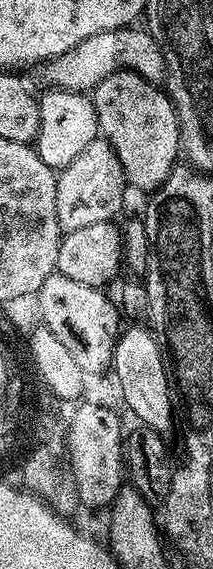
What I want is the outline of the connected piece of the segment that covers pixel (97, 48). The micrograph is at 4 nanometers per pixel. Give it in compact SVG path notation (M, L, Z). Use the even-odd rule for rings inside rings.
M129 26L122 27L118 31L96 33L96 37L88 37L88 41L80 41L80 45L76 45L76 49L68 49L68 53L51 59L49 63L45 64L44 71L47 71L50 75L54 75L55 81L58 82L55 84L64 91L93 92L94 88L100 85L100 81L104 81L117 70L136 71L139 75L145 77L149 83L161 84L168 75L164 49L151 37L149 31L145 29L134 30L133 26Z

